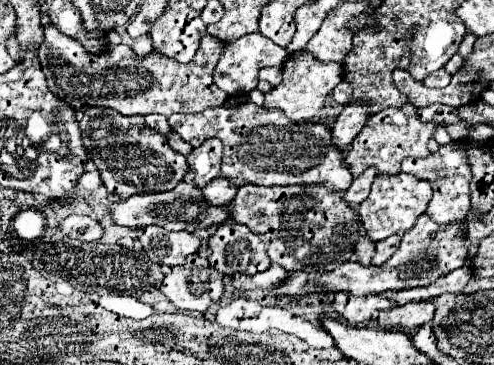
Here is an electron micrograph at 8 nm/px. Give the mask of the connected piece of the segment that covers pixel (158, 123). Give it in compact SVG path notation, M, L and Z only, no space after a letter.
M147 115L145 121L147 121L147 125L151 129L155 129L161 135L167 135L171 131L171 127L169 127L169 123L167 123L167 119L163 115Z

